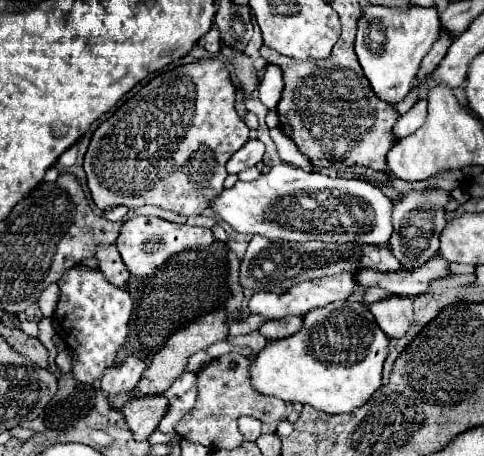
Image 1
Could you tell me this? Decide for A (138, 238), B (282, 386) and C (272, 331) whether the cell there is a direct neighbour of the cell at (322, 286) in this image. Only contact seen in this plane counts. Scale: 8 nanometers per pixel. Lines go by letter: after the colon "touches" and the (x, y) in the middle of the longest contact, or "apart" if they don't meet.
A: apart
B: touches (324, 305)
C: touches (284, 316)

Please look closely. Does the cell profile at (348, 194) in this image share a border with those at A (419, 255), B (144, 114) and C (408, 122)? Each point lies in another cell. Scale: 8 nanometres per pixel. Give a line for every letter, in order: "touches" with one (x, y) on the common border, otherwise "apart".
A: touches (391, 223)
B: touches (214, 198)
C: apart

